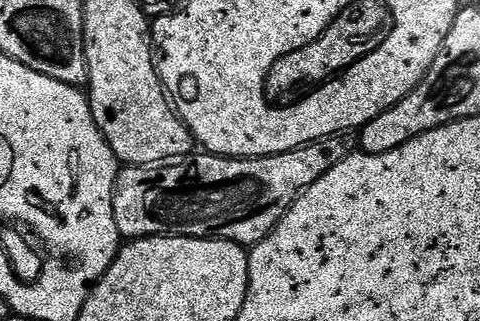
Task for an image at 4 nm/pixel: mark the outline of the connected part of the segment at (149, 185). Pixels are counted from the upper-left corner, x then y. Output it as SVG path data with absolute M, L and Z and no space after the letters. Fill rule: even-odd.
M340 134L314 140L295 152L256 160L192 154L158 166L124 167L115 179L113 214L117 230L123 238L182 234L202 240L231 240L244 246L260 244L294 206L295 199L356 148L354 135Z

